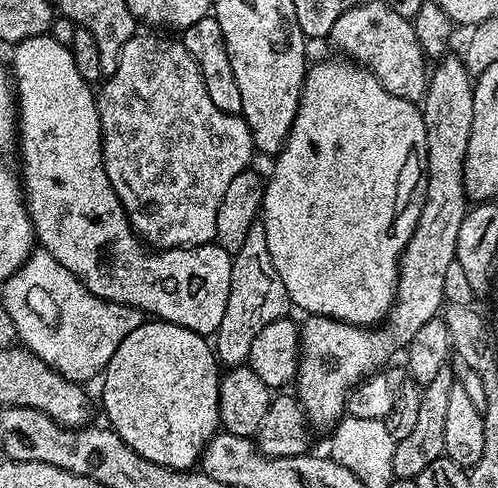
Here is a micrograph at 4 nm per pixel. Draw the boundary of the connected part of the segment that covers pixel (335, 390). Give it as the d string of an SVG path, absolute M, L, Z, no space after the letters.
M445 55L435 62L436 70L431 70L430 76L426 81L426 88L422 98L422 112L424 115L424 126L426 127L426 164L424 164L424 206L418 215L418 223L414 227L414 235L410 235L410 239L406 243L404 253L400 257L400 278L396 281L396 299L392 303L391 309L388 310L386 318L387 323L381 324L379 327L361 327L359 325L347 325L344 321L336 321L332 317L318 317L315 315L305 316L302 324L299 326L300 331L300 362L296 368L296 379L294 382L294 396L300 402L304 409L304 415L308 418L309 426L313 430L325 429L331 430L341 417L345 416L346 406L348 404L348 395L360 384L362 379L367 379L373 373L383 370L389 364L388 360L395 355L396 349L403 350L410 343L410 339L414 339L414 335L418 331L418 327L422 327L425 323L430 323L430 319L434 319L441 312L442 306L445 304L444 292L442 291L442 275L446 275L446 267L450 267L450 263L456 260L456 248L458 247L458 231L462 228L462 219L464 214L468 212L470 206L468 195L464 192L464 160L466 159L466 147L470 147L470 127L474 127L474 81L470 76L467 67L464 65L463 56Z

